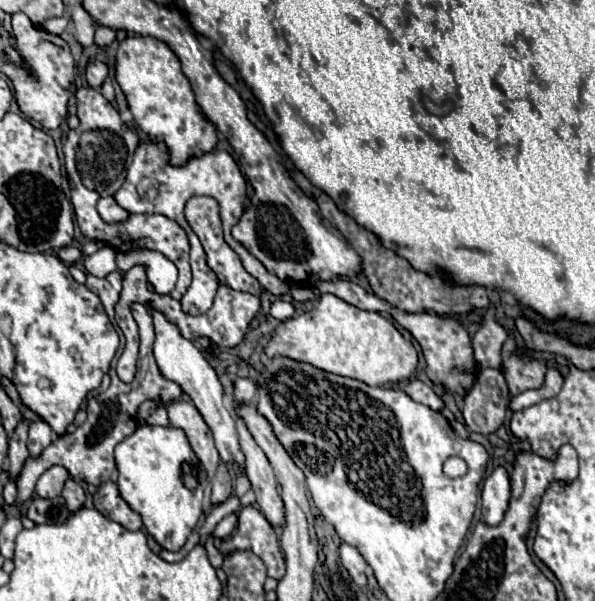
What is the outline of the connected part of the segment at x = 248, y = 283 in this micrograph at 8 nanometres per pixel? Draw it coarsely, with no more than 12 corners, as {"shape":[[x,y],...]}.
{"shape":[[192,197],[186,219],[218,281],[260,295],[220,229],[218,203]]}

